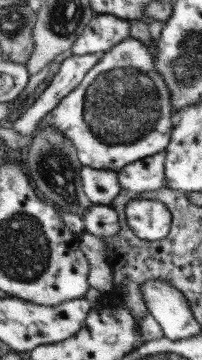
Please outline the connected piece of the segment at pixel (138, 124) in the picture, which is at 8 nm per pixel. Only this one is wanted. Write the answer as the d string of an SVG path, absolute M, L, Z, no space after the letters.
M125 38L99 56L99 62L83 76L83 80L65 98L61 98L53 112L39 122L37 130L45 126L55 126L57 132L71 140L71 144L77 150L81 166L93 170L111 170L117 174L127 164L143 160L145 156L155 156L167 148L171 130L175 126L173 102L161 72L157 72L155 68L155 58L147 52L147 46L137 42L135 38Z

